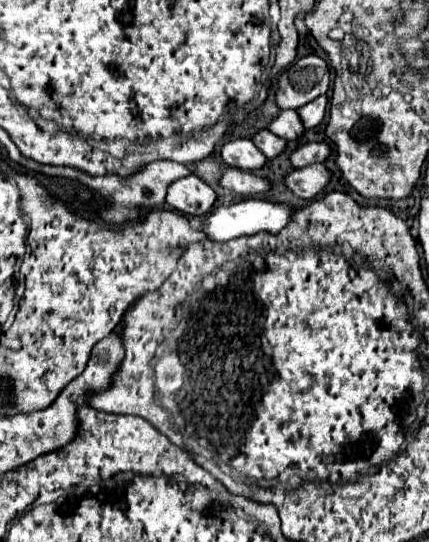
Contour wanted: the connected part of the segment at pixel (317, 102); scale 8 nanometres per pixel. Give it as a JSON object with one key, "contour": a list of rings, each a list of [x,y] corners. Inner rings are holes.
{"contour":[[[325,95],[313,99],[311,103],[307,103],[303,107],[299,107],[297,115],[299,115],[299,119],[303,119],[303,127],[305,129],[317,127],[325,117],[325,107],[327,107],[327,97]]]}

